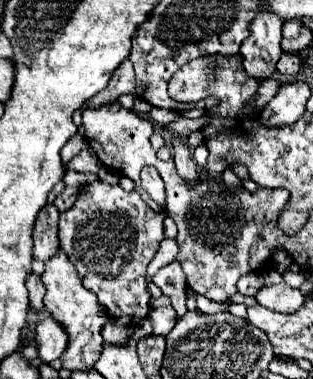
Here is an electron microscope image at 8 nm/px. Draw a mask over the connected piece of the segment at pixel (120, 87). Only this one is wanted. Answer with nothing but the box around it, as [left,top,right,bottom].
[87,60,137,108]

